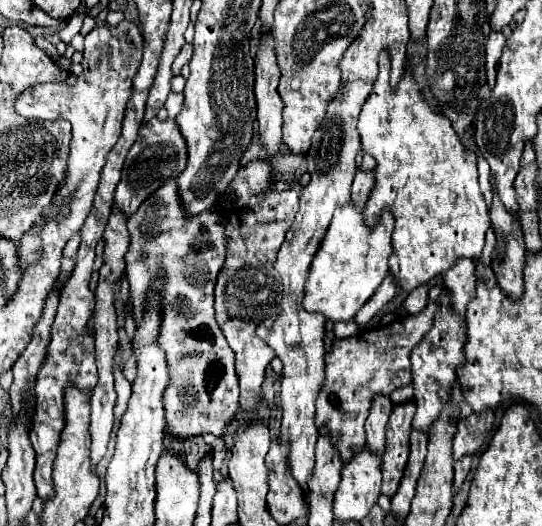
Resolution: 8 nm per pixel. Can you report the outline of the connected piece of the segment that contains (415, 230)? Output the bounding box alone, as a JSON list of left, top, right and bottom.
[359,51,491,291]

